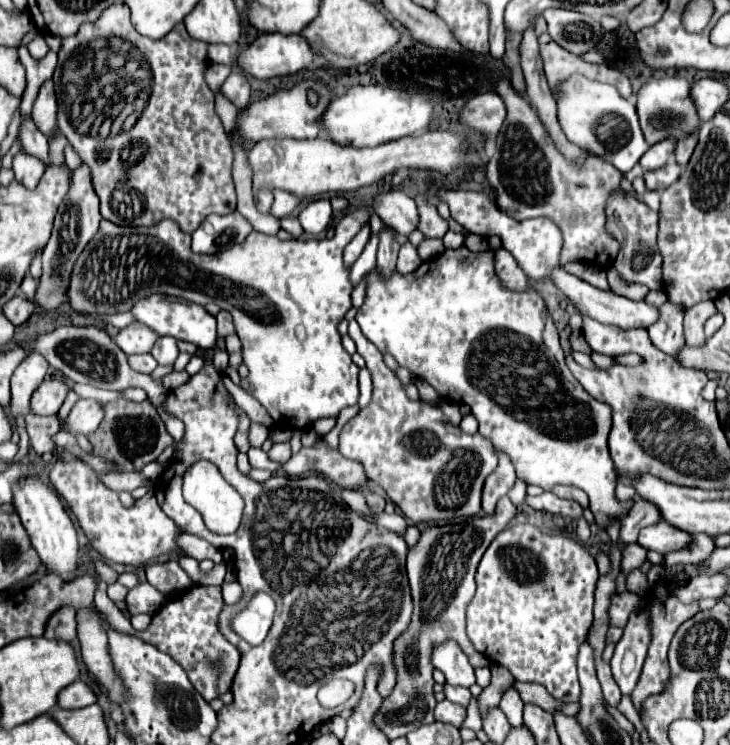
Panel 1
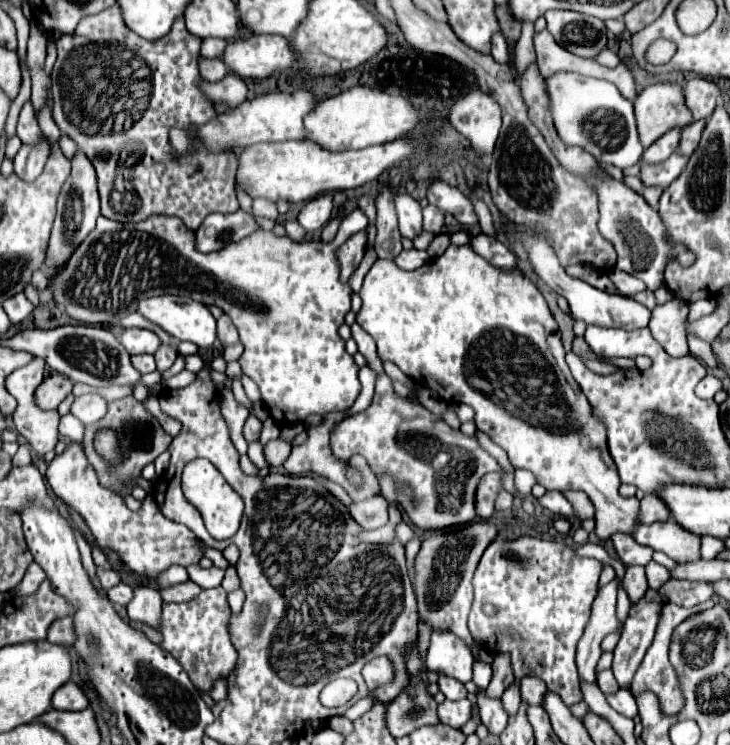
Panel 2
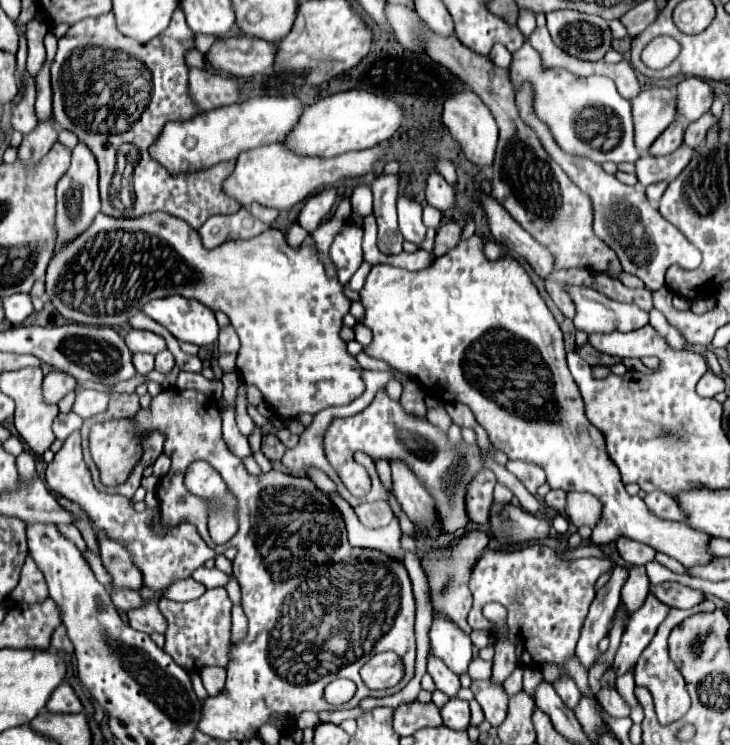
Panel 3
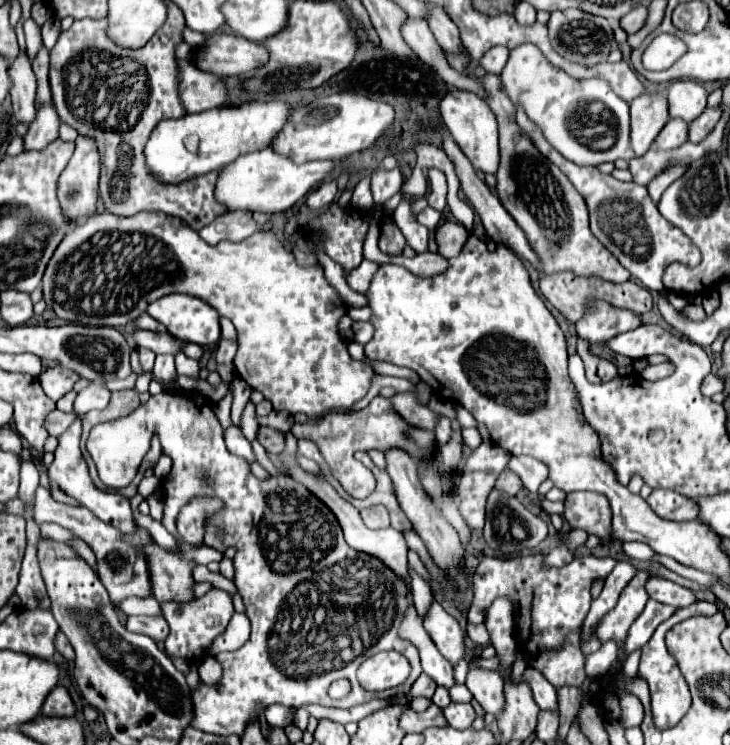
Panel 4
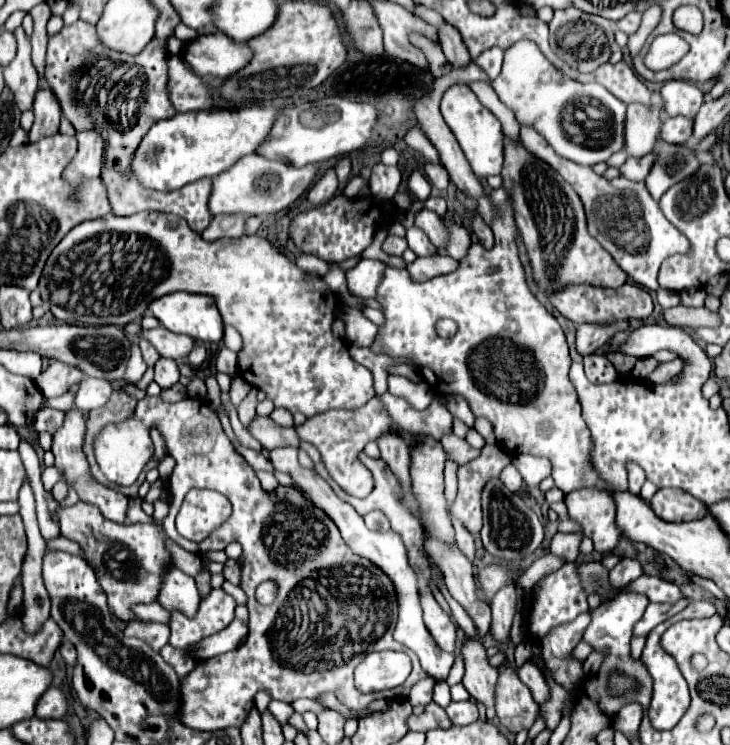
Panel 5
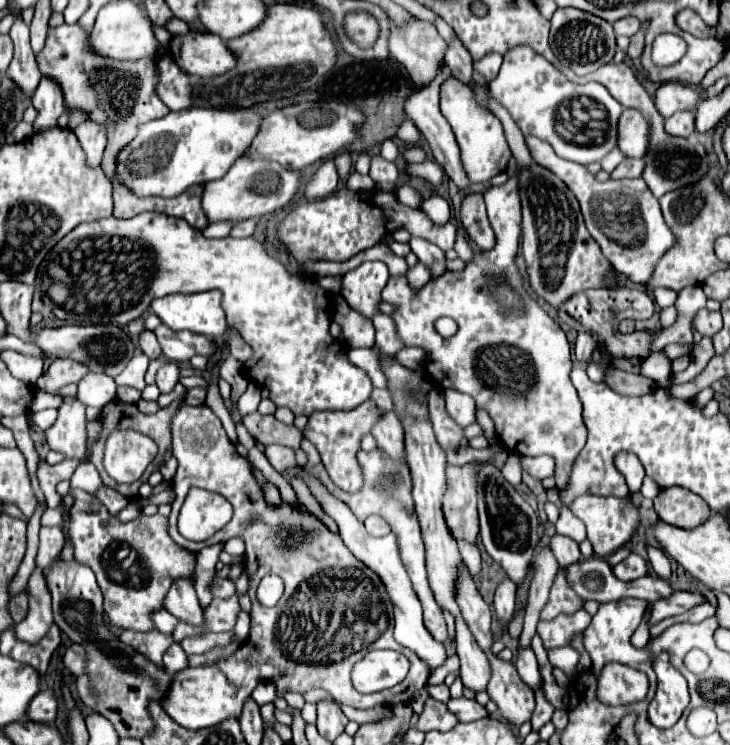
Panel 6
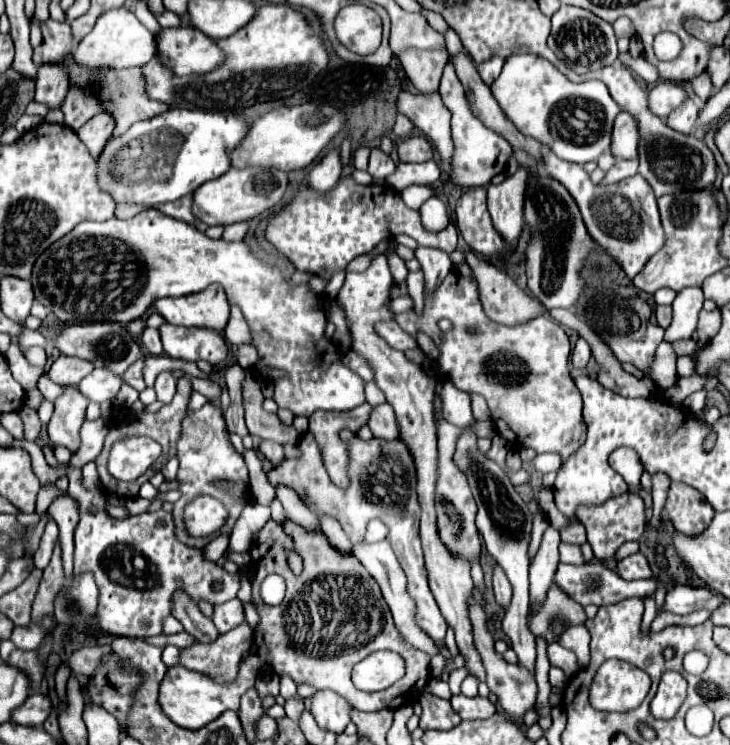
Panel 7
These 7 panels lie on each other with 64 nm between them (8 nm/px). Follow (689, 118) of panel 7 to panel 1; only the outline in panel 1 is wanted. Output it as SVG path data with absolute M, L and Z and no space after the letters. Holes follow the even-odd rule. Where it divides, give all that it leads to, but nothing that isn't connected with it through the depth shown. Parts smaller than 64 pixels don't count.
M658 142L654 144L642 158L640 158L640 166L644 170L658 170L662 166L666 166L666 162L670 160L670 154L674 152L676 142Z

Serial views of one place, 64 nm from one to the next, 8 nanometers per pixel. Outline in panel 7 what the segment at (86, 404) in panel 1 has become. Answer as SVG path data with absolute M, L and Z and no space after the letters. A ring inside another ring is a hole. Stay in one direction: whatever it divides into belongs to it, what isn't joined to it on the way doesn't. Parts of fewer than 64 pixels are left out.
M94 368L86 378L82 378L82 382L78 384L78 390L96 404L102 404L106 400L116 398L118 390L122 386L120 376L110 374L110 370L98 370Z

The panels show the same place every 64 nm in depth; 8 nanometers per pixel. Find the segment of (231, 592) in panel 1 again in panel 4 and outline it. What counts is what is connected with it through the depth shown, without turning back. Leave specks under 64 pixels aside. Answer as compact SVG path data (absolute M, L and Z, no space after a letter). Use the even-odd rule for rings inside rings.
M236 612L232 616L226 632L216 638L212 652L218 654L218 652L224 652L224 650L236 650L248 640L248 636L250 636L250 620L246 618L246 614Z

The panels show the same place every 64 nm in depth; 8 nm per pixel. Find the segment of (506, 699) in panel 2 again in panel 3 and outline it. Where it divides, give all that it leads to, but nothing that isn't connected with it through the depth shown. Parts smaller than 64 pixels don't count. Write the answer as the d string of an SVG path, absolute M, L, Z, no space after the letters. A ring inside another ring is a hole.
M516 666L514 674L504 682L504 690L510 698L522 690L522 672L524 672L524 666Z

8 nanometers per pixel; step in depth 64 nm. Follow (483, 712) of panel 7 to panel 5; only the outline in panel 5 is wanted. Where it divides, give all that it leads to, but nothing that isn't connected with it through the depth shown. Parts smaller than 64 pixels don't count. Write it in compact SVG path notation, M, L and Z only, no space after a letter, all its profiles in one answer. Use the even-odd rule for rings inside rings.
M450 702L446 708L446 714L450 716L452 724L456 726L468 726L478 720L478 708L474 702Z

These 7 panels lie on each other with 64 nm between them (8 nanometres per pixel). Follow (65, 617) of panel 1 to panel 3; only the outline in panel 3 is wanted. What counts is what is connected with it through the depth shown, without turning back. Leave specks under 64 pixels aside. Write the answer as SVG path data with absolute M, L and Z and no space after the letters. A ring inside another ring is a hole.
M60 624L60 626L54 630L54 634L52 634L52 640L50 640L50 646L52 646L54 650L72 652L72 642L70 642L70 638L68 638L68 634L66 634L66 628L64 628L64 624Z

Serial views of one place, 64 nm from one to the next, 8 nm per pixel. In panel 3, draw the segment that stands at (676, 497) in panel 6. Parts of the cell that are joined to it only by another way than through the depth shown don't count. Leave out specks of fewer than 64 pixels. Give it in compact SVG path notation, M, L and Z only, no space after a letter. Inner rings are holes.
M650 492L646 494L644 502L648 510L662 520L682 520L682 510L678 510L678 504L674 502L674 498L664 492Z

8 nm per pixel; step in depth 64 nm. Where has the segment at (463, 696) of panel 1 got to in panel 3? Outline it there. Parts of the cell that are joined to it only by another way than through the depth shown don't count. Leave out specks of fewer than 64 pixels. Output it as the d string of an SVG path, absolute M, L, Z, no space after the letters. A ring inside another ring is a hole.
M428 654L428 674L434 678L434 684L438 690L442 690L446 696L456 698L458 690L460 690L460 680L456 674L450 674L448 668L438 662L438 658Z

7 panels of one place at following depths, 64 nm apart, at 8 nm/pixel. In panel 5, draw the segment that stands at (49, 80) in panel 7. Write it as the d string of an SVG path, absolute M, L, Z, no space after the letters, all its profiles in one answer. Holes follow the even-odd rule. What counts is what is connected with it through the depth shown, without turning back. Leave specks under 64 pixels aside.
M40 90L36 94L36 100L34 100L34 126L30 130L30 140L28 142L38 142L46 136L52 136L52 134L58 134L58 116L62 118L62 112L58 110L58 102L54 102L54 94L50 94L50 90Z

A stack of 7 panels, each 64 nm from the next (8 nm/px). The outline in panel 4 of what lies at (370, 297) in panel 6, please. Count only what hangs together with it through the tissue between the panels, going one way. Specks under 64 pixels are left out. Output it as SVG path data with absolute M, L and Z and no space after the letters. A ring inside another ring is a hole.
M362 260L362 264L358 268L354 268L354 272L348 274L348 286L356 292L366 292L368 290L368 284L370 284L370 278L374 274L374 270L378 268L378 264L374 262L368 262L368 260Z

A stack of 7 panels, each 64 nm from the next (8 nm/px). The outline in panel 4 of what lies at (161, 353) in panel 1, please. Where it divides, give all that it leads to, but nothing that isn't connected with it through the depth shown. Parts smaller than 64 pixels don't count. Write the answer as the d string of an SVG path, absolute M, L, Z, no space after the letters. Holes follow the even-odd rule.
M160 354L160 356L156 356L156 364L154 364L152 374L154 374L156 378L162 378L162 380L176 378L176 370L174 370L174 356L172 356L172 354Z

